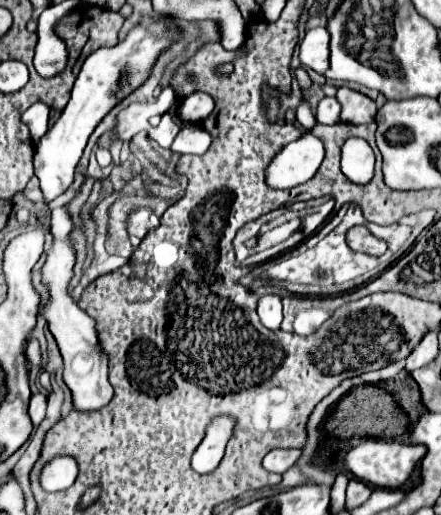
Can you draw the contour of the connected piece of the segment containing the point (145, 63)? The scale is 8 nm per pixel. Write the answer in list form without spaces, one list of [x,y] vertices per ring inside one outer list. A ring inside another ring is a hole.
[[[145,21],[145,25],[137,25],[133,31],[129,31],[125,41],[121,41],[119,45],[103,47],[85,59],[81,73],[73,85],[71,101],[67,103],[65,111],[61,113],[53,129],[49,129],[33,149],[35,175],[39,177],[39,187],[43,191],[45,203],[53,201],[73,183],[73,171],[79,163],[79,157],[87,145],[89,135],[93,133],[97,123],[111,111],[111,107],[119,101],[119,97],[123,99],[149,77],[149,71],[157,55],[171,43],[169,33],[171,33],[169,25]]]

